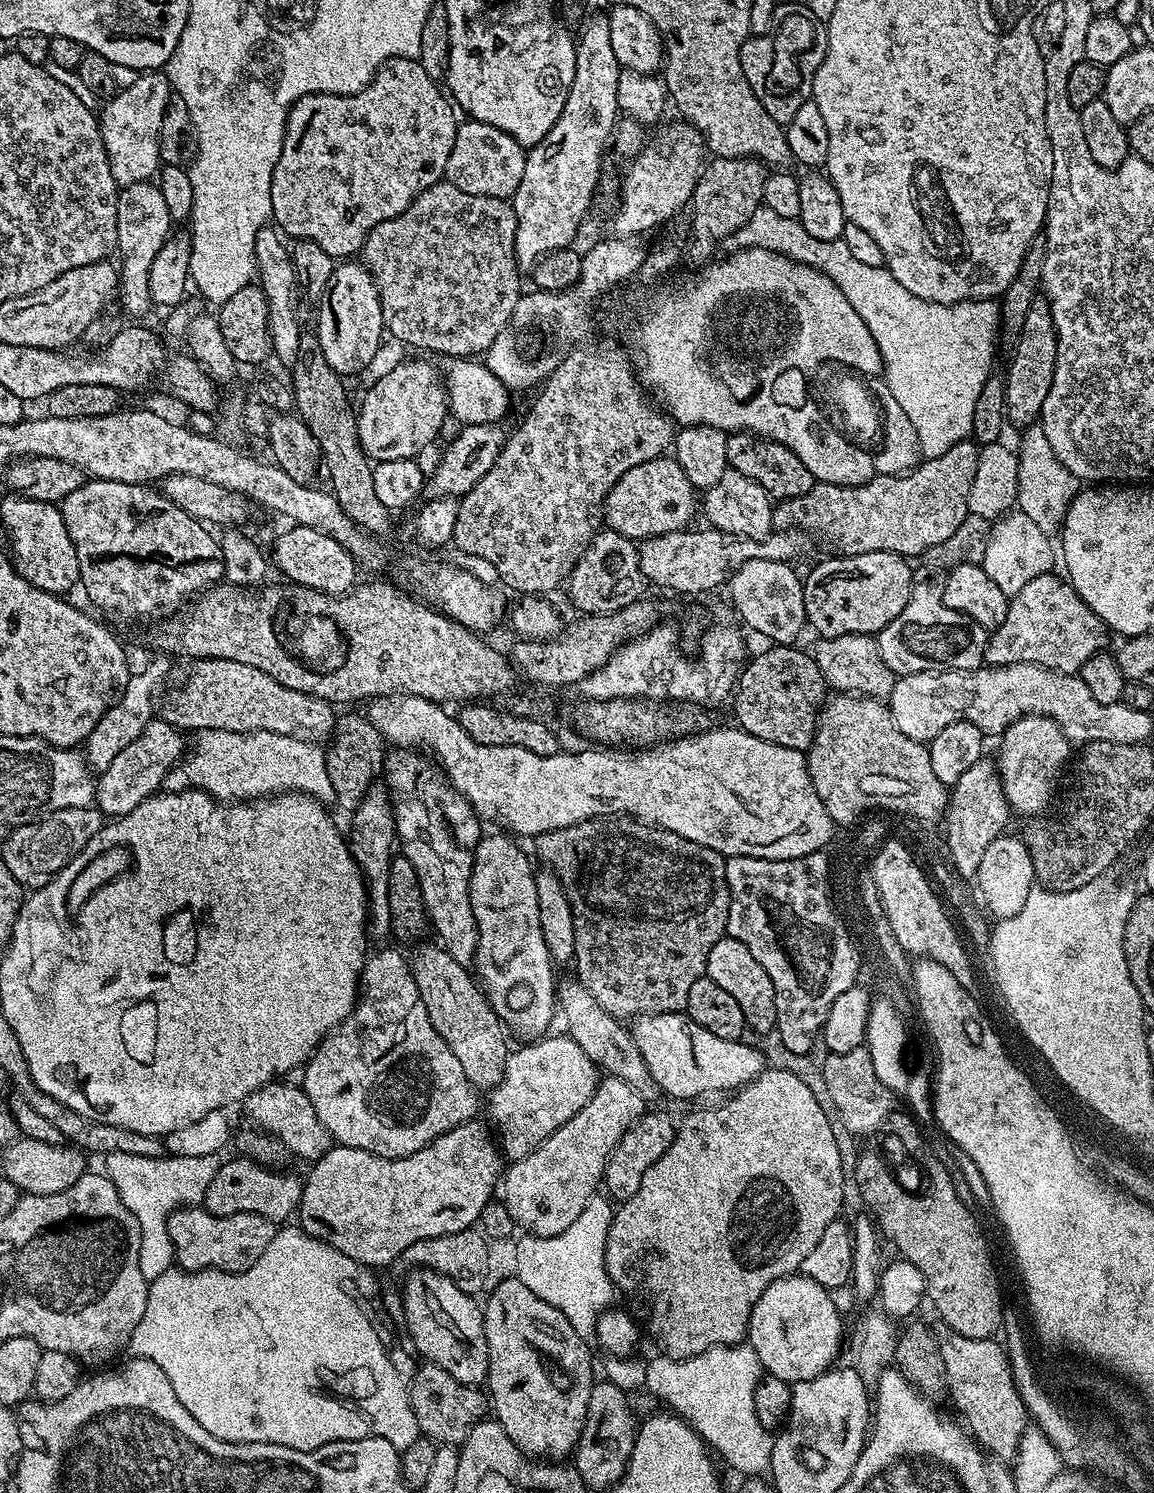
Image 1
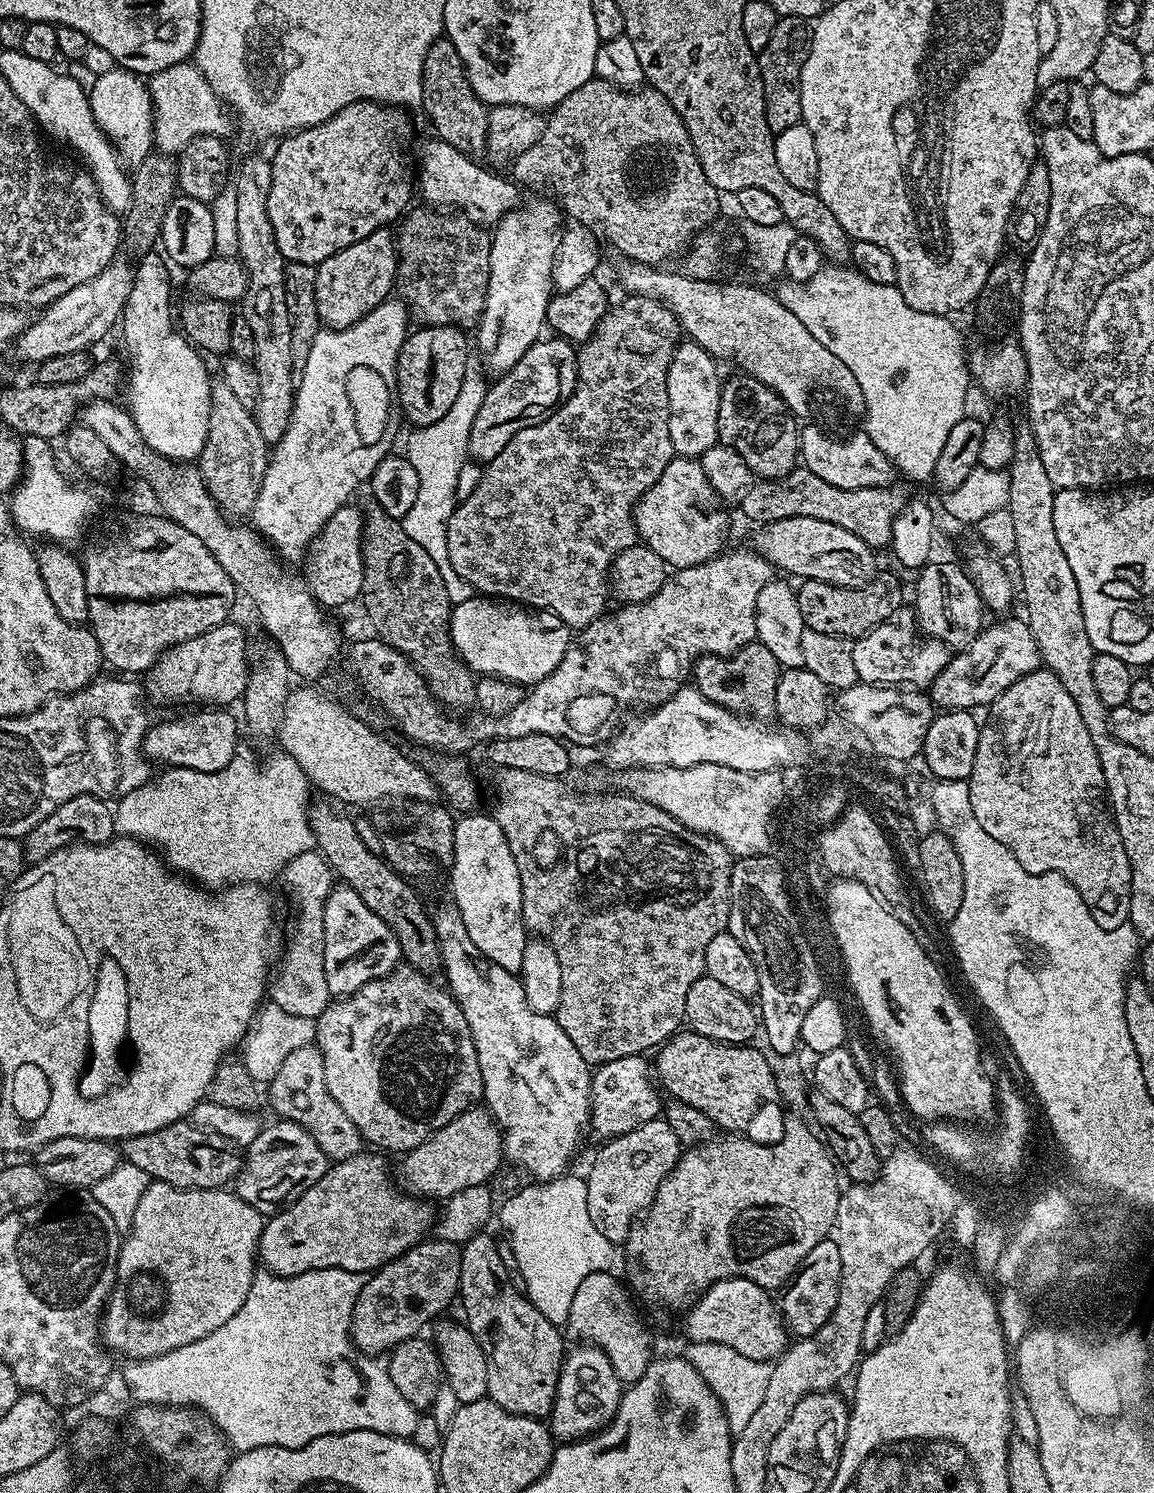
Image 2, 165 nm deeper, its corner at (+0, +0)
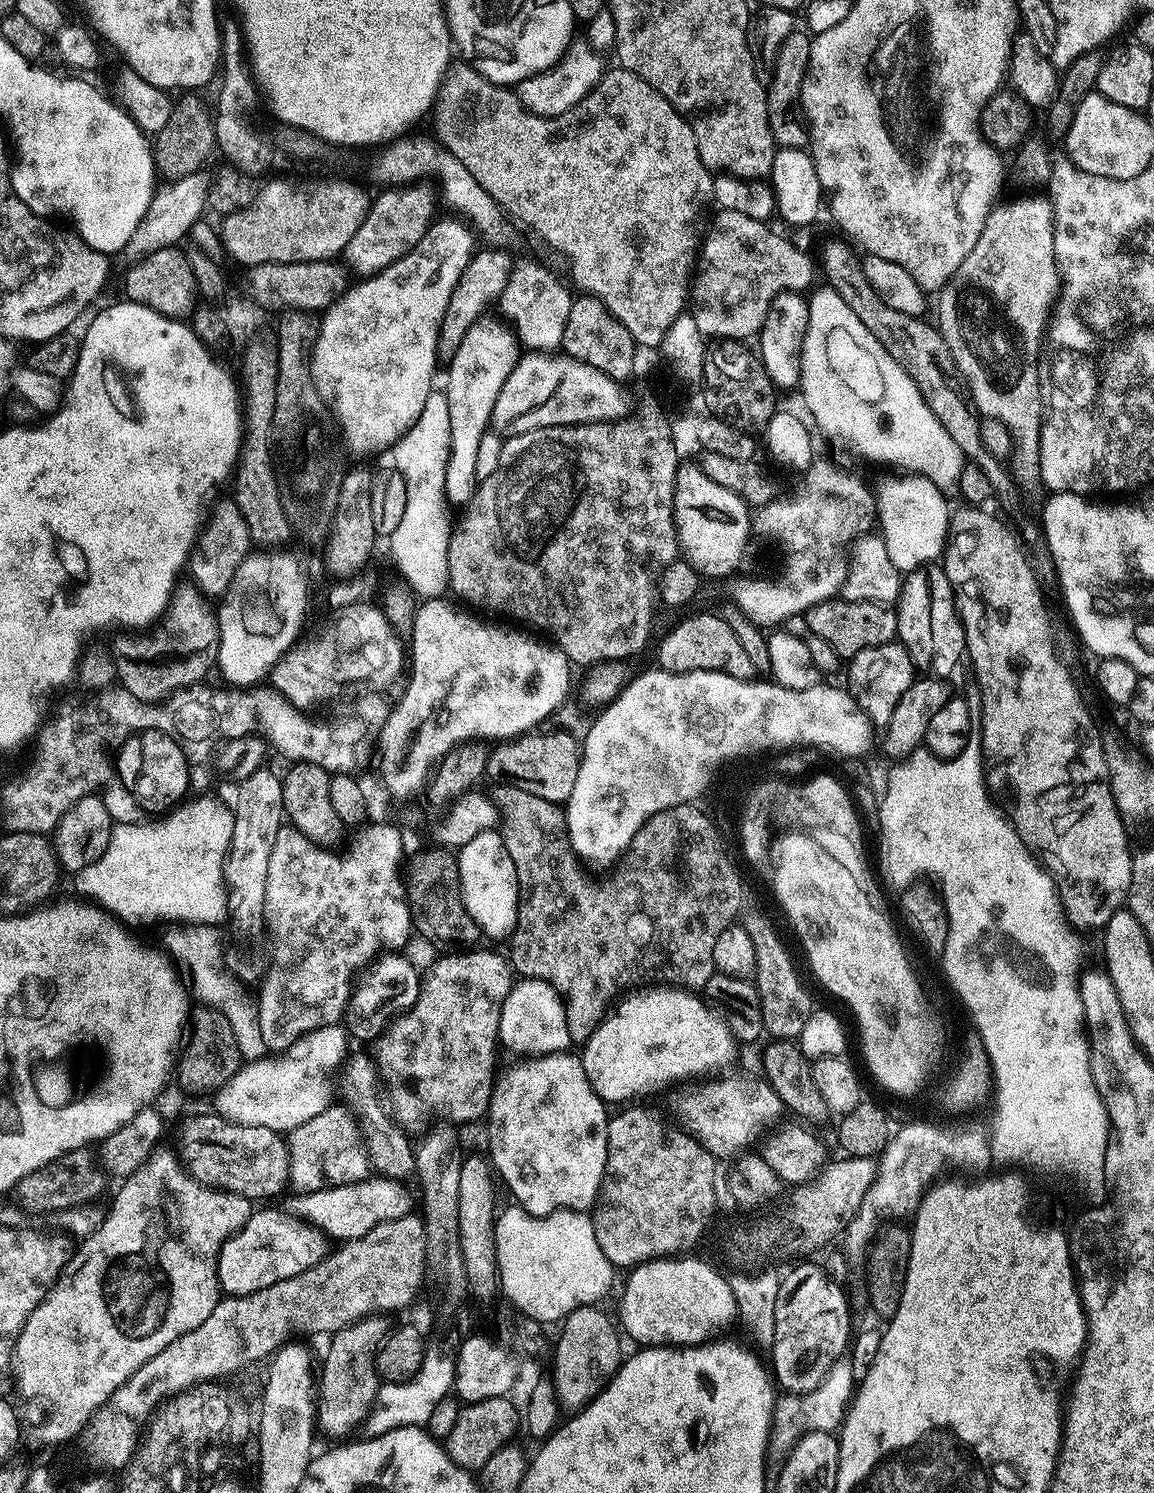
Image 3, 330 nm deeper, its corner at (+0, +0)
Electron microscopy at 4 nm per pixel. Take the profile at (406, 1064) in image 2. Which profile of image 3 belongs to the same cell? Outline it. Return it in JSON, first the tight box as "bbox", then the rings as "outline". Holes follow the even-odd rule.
{"bbox":[374,950,514,1133],"outline":[[[460,950],[457,956],[444,956],[434,961],[432,969],[423,973],[414,1006],[401,1012],[375,1041],[374,1063],[379,1079],[388,1083],[386,1096],[392,1099],[391,1111],[400,1127],[409,1133],[423,1133],[432,1119],[456,1126],[472,1124],[487,1113],[488,1103],[492,1101],[494,1077],[498,1072],[496,1048],[500,1035],[500,1005],[510,994],[514,972],[509,961],[505,957],[503,960],[498,953],[472,951],[476,950]]]}

